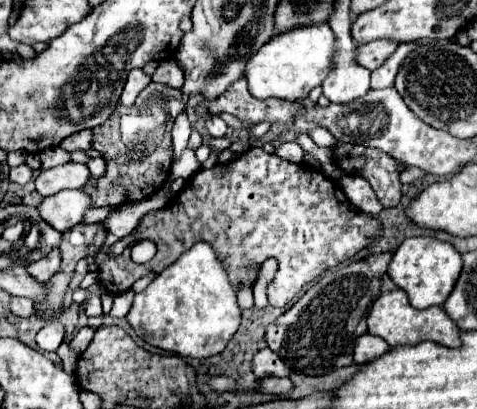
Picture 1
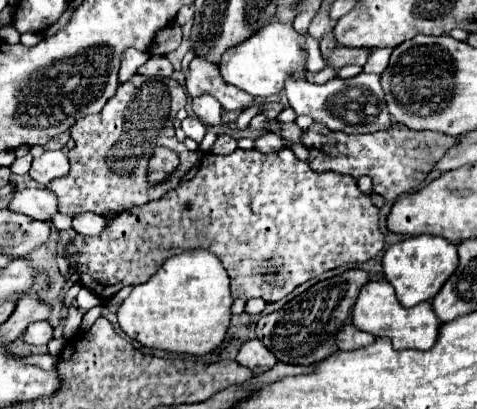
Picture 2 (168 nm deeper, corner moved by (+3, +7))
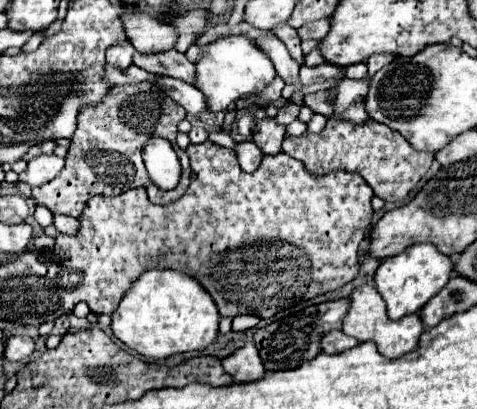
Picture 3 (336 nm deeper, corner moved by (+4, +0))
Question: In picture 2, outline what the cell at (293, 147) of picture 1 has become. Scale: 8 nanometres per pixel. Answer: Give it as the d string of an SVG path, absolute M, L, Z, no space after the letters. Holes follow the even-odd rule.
M266 132L256 140L254 148L260 152L280 152L280 150L284 150L284 138L280 134Z

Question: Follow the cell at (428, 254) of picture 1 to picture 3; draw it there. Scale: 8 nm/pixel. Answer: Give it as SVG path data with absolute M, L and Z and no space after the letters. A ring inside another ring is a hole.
M419 243L411 245L409 249L405 249L395 257L381 261L373 279L375 279L375 289L379 291L379 295L387 305L389 319L397 321L405 315L419 313L421 307L445 287L451 273L453 273L453 263L449 257L439 253L437 247L431 243Z

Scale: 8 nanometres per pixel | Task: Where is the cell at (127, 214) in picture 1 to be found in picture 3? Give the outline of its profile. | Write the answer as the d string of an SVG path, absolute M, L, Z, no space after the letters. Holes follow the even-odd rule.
M53 215L53 225L57 227L59 233L67 233L67 235L77 233L77 229L79 229L77 219L69 217L69 215Z

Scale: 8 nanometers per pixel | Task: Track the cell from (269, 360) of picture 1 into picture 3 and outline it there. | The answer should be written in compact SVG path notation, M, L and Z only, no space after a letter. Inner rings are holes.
M247 343L245 347L237 349L229 357L225 357L221 363L223 363L223 369L229 375L233 375L233 379L237 383L255 381L255 379L261 379L265 375L265 367L263 367L261 357L257 353L257 347L253 343Z

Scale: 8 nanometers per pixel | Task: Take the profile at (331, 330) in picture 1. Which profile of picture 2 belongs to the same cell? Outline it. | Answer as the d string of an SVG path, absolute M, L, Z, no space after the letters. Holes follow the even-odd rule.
M350 268L334 278L316 282L308 290L286 302L280 310L260 316L256 324L256 336L280 362L316 364L338 350L336 336L342 326L350 324L352 306L366 282L370 282L370 274L360 268Z

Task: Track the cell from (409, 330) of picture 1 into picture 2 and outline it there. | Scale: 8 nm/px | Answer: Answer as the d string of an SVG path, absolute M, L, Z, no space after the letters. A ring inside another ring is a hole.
M372 280L362 286L360 296L352 310L352 324L358 330L370 332L374 336L390 338L392 346L398 350L404 350L404 348L430 350L440 334L440 320L436 318L430 302L422 302L414 308L402 308L392 284L386 280Z

